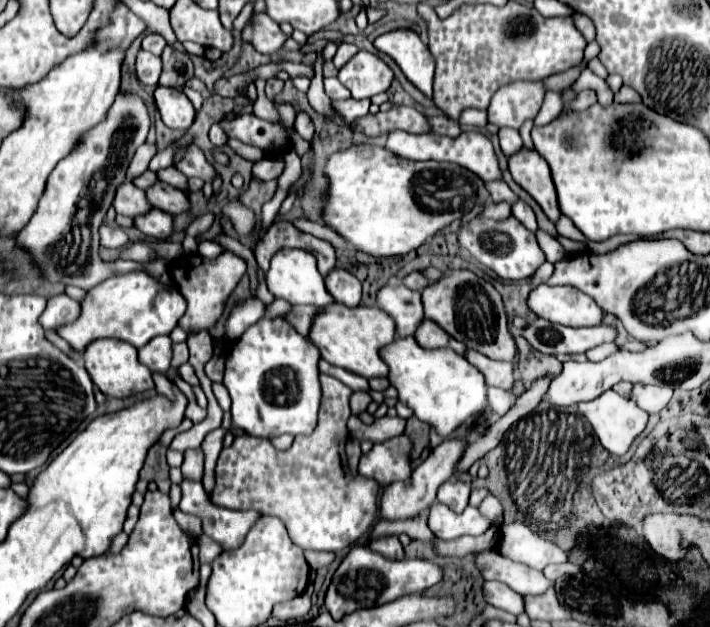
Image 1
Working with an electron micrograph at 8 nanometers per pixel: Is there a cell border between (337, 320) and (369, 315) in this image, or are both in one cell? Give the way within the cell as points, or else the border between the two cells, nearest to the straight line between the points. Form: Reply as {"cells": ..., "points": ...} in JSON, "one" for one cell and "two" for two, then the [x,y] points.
{"cells":"one","points":[[341,322],[360,331]]}

